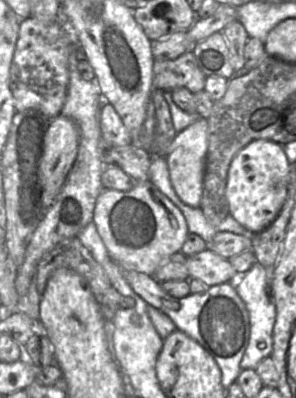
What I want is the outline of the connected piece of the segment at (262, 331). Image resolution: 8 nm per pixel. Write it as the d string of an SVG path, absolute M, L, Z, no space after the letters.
M257 261L245 273L240 274L234 283L234 288L244 302L250 322L250 337L246 350L240 362L243 369L256 369L257 365L271 355L273 349L273 328L276 320L276 307L268 290L268 272Z

